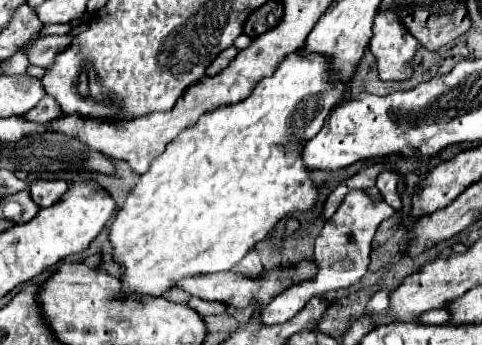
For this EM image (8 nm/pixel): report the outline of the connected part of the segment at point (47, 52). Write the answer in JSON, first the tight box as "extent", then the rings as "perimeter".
{"extent":[23,35,71,69],"perimeter":[[[45,35],[43,39],[35,43],[27,43],[23,47],[27,47],[29,63],[47,69],[49,65],[53,65],[53,59],[61,51],[65,51],[65,47],[69,47],[69,43],[71,43],[69,35]]]}

